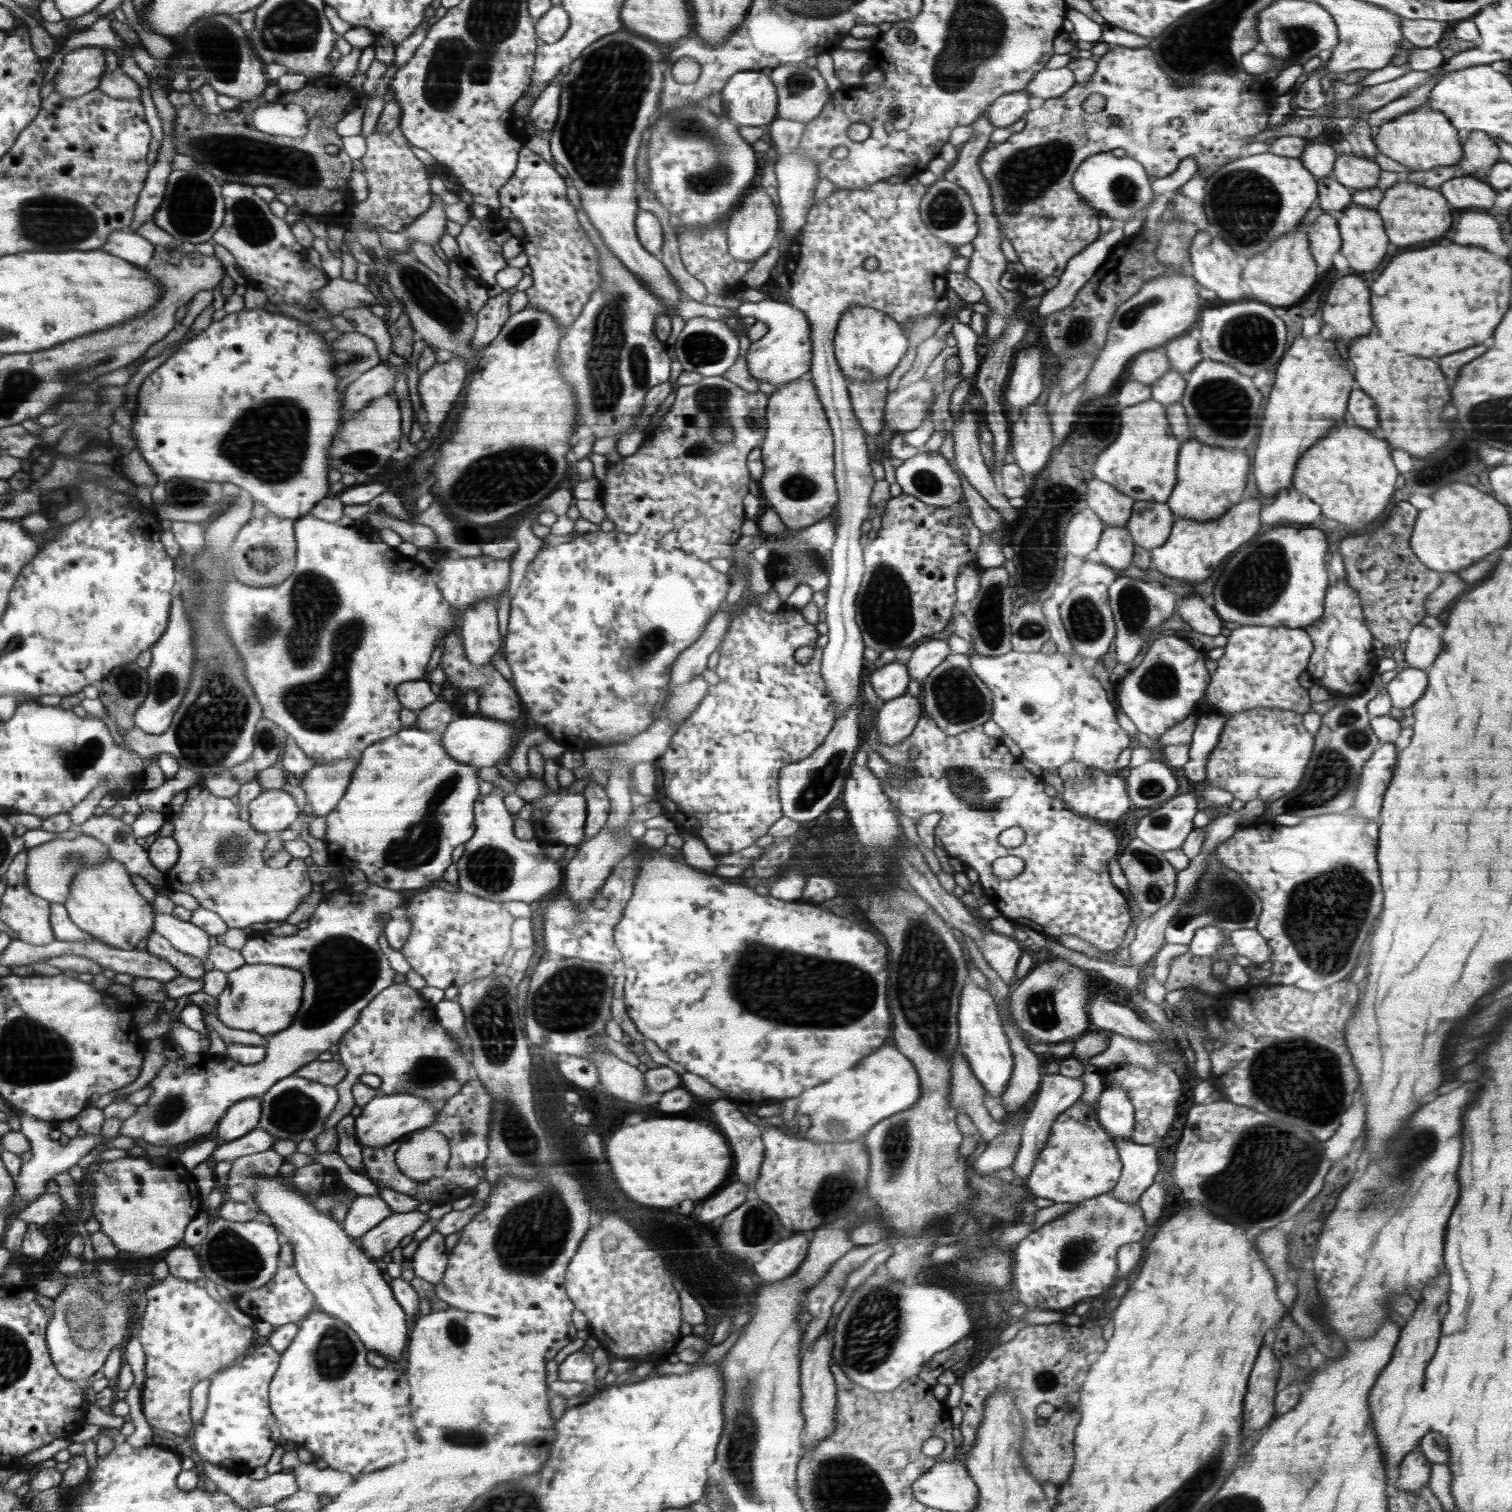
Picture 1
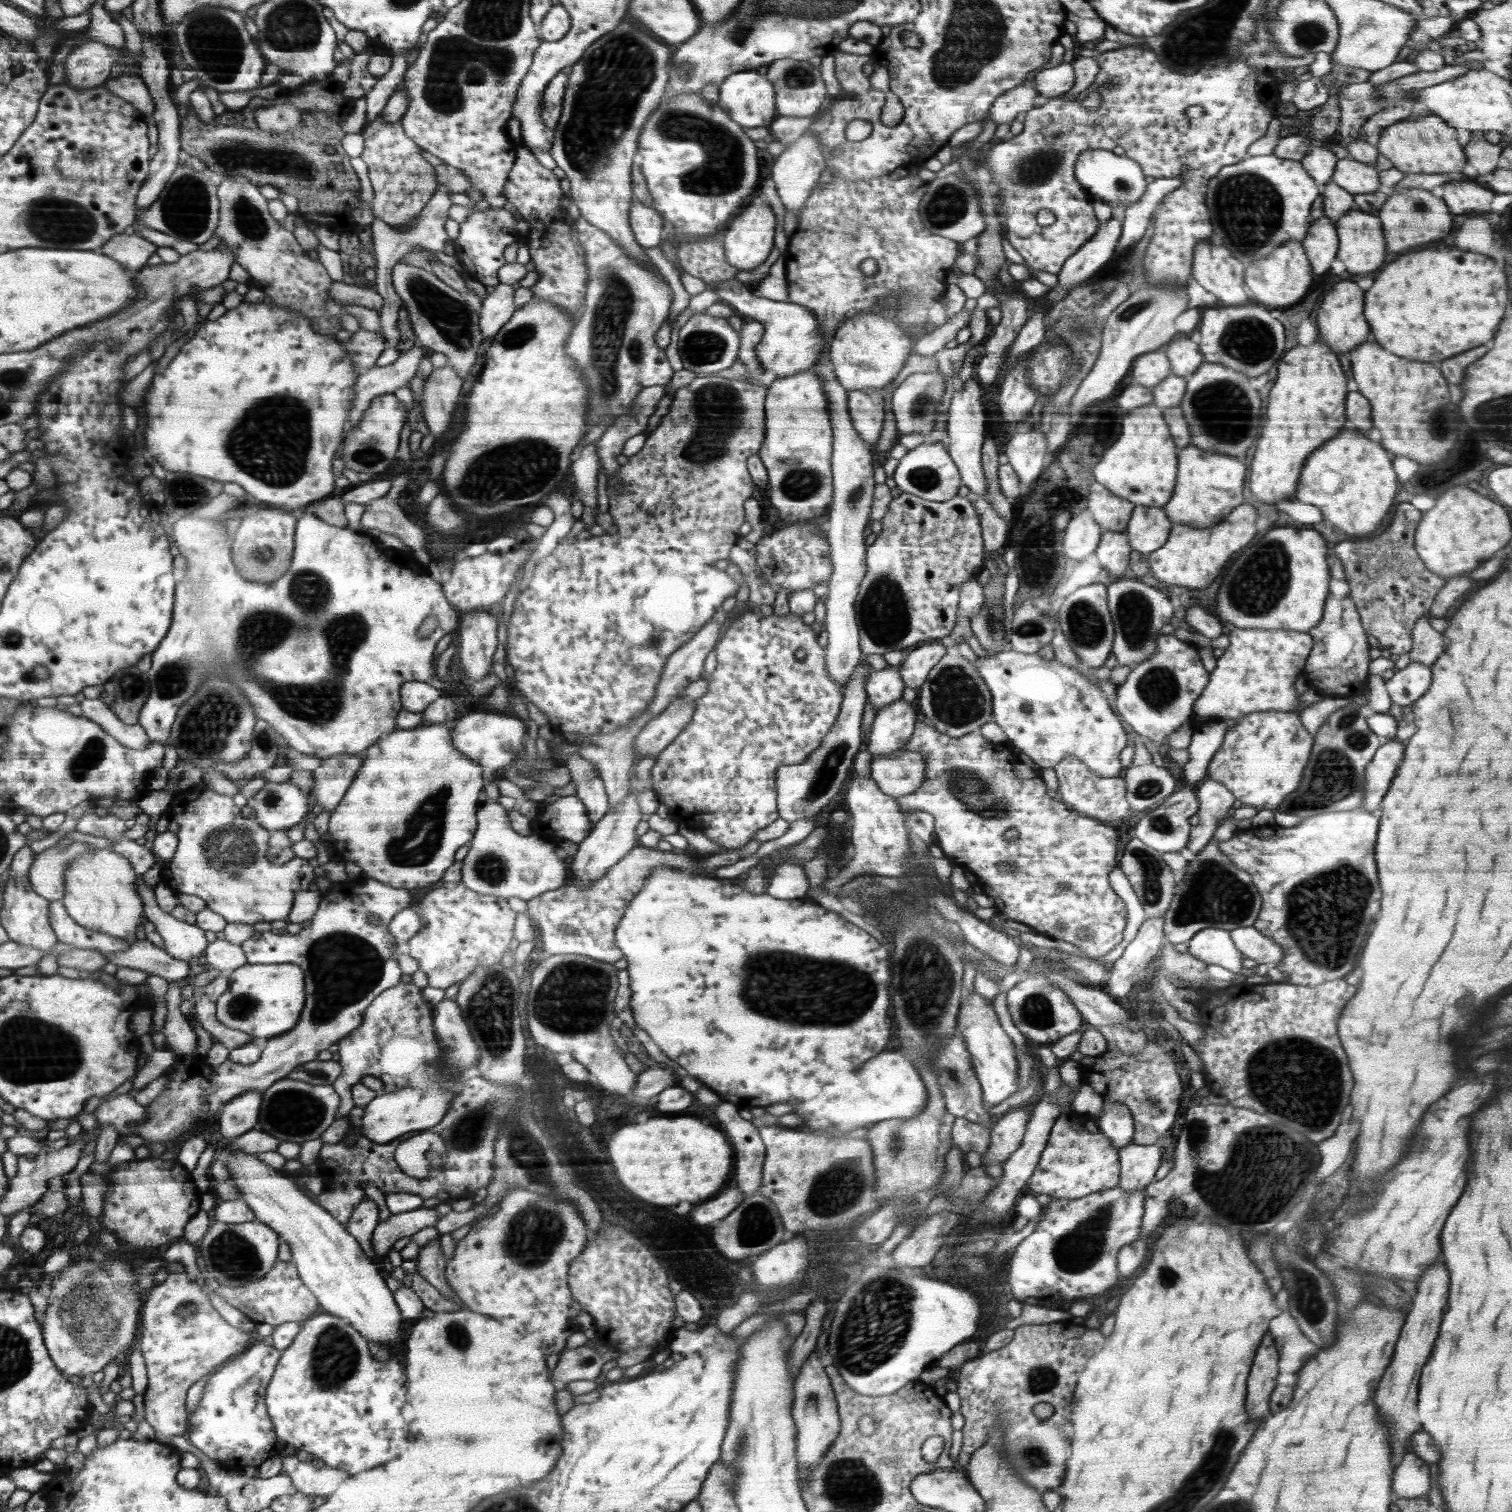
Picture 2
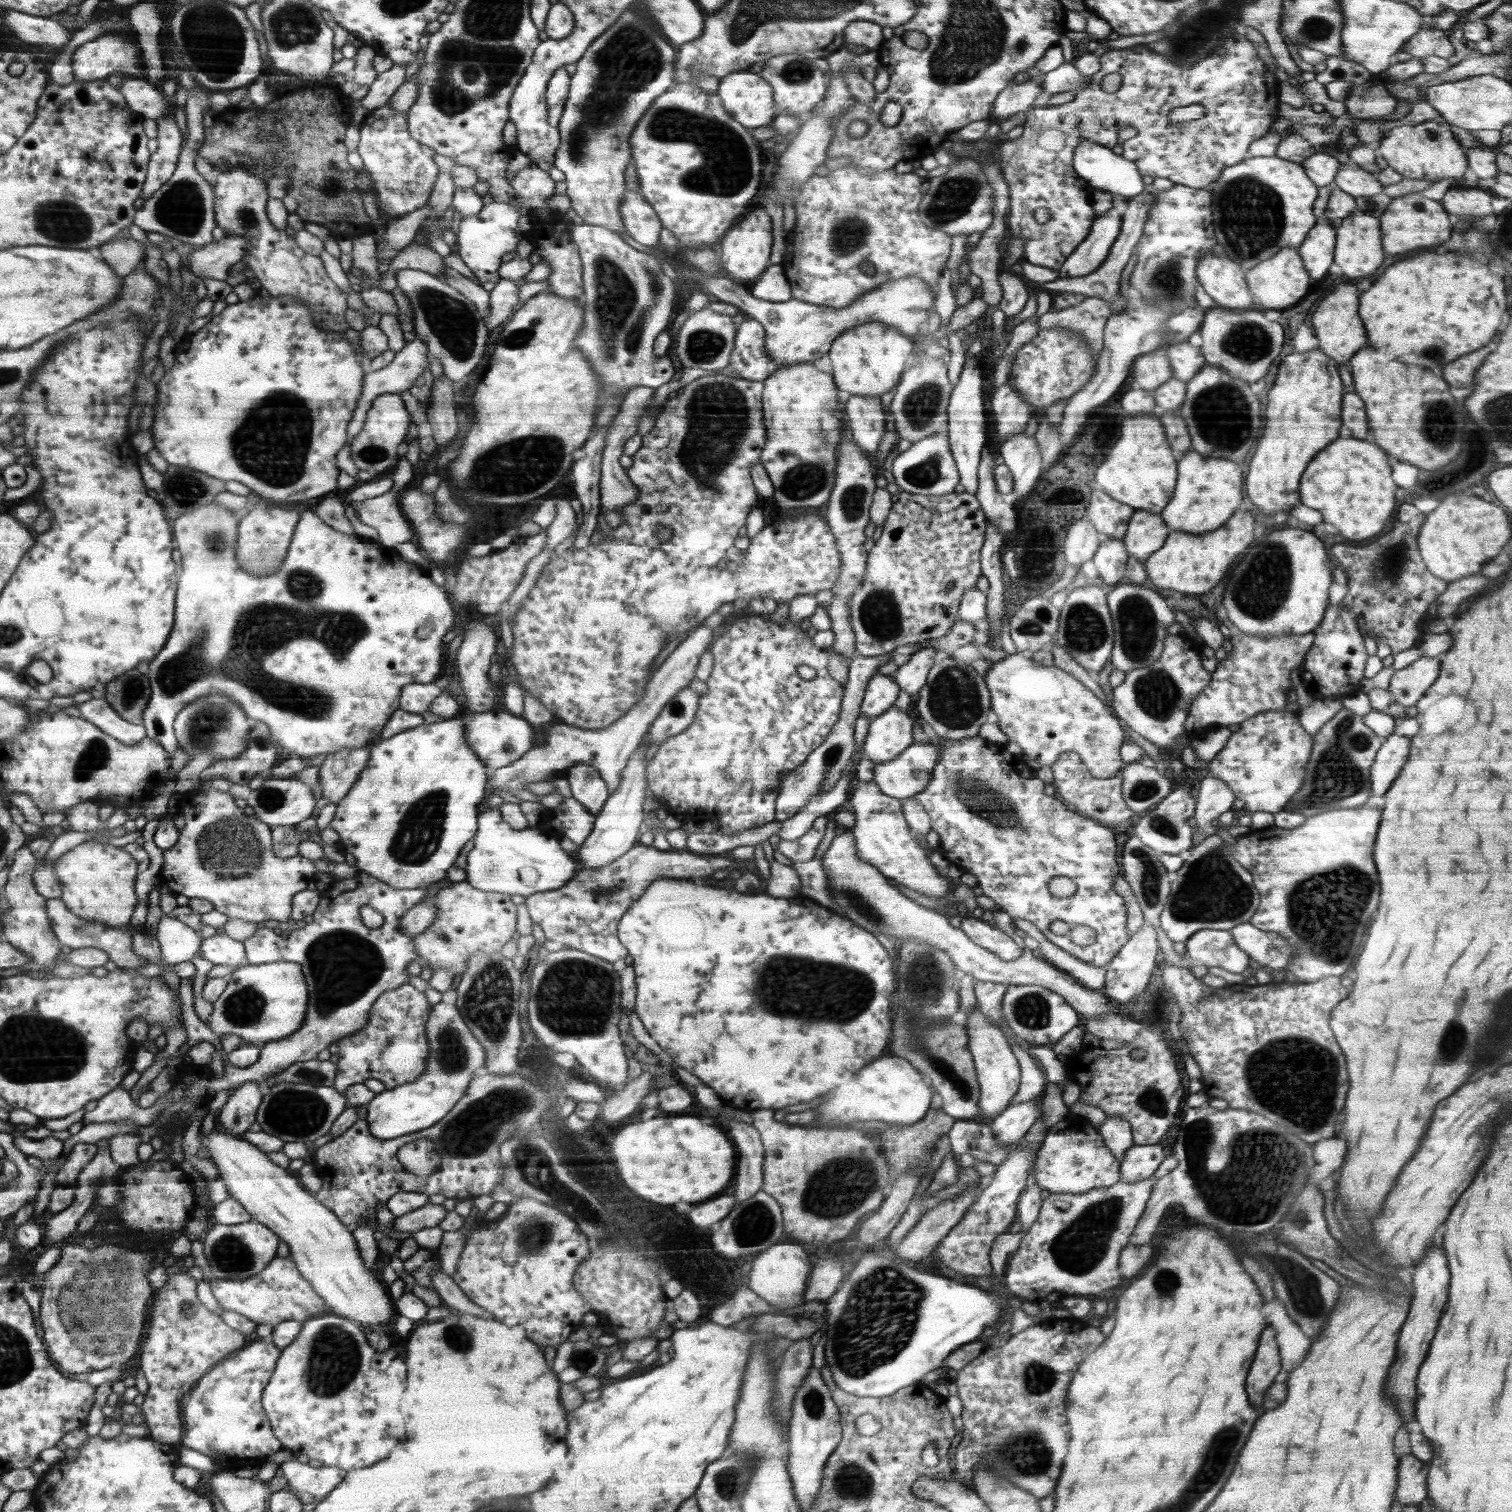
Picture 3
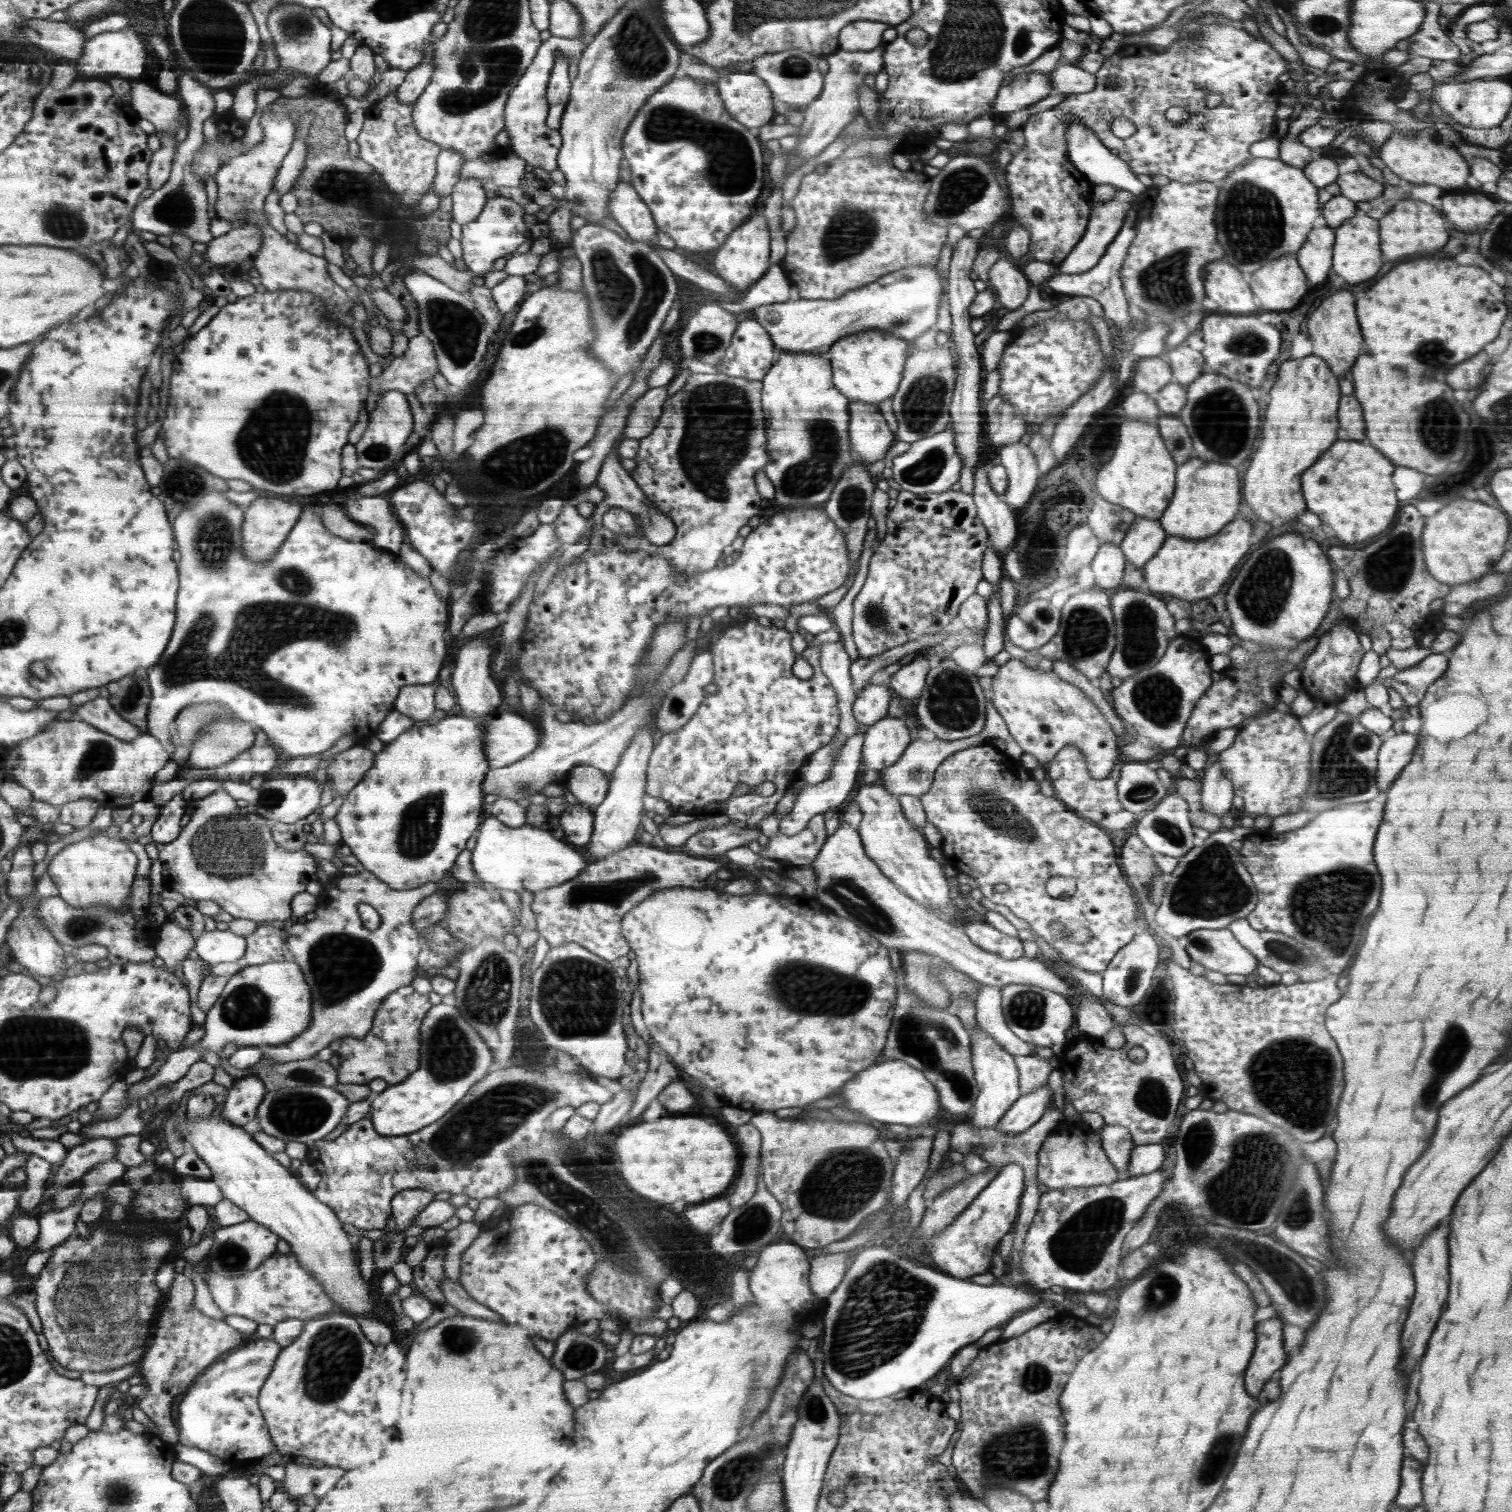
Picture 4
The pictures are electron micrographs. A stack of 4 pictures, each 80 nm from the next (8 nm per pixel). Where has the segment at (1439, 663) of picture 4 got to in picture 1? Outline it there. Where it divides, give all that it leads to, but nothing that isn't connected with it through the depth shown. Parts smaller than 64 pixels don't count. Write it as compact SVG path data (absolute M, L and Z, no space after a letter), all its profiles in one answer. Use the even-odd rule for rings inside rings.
M1400 667L1398 673L1387 686L1387 693L1391 698L1391 706L1394 708L1411 707L1422 698L1426 690L1426 669Z

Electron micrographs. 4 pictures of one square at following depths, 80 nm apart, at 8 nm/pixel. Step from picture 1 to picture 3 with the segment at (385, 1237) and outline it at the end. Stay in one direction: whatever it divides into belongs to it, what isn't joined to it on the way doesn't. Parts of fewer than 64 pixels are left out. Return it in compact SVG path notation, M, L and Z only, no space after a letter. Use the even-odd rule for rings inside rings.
M430 1202L413 1210L408 1214L396 1217L392 1224L393 1230L398 1232L410 1232L411 1234L425 1228L432 1228L446 1216L446 1209L442 1204L432 1204Z

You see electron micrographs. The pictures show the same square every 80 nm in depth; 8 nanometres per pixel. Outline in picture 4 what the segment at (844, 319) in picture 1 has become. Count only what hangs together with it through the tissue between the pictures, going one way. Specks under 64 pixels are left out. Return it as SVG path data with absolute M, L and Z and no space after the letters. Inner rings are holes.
M878 329L846 335L830 347L831 368L838 392L848 396L850 402L862 402L878 407L886 399L893 398L904 372L908 343Z

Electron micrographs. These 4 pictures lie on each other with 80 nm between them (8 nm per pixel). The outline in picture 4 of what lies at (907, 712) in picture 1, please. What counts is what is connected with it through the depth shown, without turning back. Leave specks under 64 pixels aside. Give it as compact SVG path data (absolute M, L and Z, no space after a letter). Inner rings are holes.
M884 716L866 727L862 749L865 766L880 772L898 760L913 741L912 734L902 718Z

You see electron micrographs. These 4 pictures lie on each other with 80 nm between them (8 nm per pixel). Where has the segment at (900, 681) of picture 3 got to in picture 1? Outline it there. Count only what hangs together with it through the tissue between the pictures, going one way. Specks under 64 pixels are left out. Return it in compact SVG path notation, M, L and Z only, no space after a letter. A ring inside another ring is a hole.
M930 639L926 644L918 645L908 660L907 671L910 680L916 680L920 685L931 672L951 653L947 640Z

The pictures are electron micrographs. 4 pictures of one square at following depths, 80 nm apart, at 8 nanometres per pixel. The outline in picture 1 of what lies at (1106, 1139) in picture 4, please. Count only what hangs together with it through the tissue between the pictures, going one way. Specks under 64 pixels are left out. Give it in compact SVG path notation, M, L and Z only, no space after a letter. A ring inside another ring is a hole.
M1108 1081L1096 1104L1097 1117L1104 1130L1128 1139L1135 1125L1135 1108L1127 1090Z

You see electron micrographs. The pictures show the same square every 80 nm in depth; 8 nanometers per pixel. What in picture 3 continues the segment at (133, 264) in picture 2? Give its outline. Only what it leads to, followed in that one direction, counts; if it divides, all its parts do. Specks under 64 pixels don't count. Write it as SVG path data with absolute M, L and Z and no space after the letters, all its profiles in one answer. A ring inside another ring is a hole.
M132 238L109 241L99 249L102 258L110 260L110 264L118 268L118 276L128 276L132 270L136 270L146 254L146 245Z

